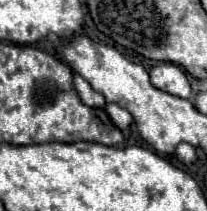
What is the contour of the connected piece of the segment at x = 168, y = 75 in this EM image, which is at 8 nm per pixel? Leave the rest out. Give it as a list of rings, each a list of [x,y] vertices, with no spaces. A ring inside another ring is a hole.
[[[159,63],[151,69],[151,83],[175,97],[191,97],[191,87],[187,81],[187,75],[181,67],[175,63]]]

